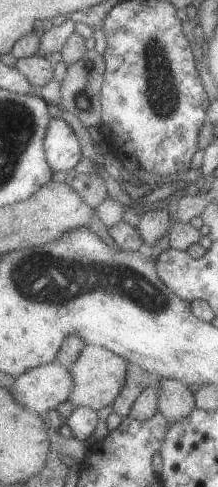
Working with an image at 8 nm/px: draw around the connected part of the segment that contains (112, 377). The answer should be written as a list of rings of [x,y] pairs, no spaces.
[[[88,344],[79,362],[71,370],[78,382],[71,402],[77,407],[91,407],[99,411],[116,404],[129,378],[130,360],[103,345]]]

